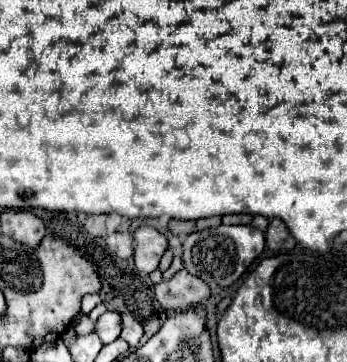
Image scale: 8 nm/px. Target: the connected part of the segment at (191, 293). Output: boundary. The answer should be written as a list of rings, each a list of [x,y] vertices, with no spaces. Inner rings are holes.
[[[183,268],[171,280],[161,280],[159,284],[155,284],[155,296],[163,310],[183,312],[187,308],[197,308],[199,304],[207,302],[211,290],[203,280],[191,276]]]

